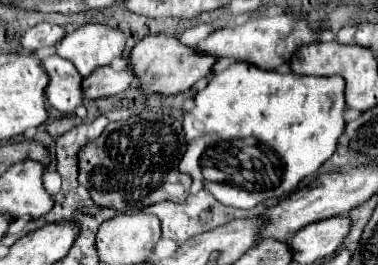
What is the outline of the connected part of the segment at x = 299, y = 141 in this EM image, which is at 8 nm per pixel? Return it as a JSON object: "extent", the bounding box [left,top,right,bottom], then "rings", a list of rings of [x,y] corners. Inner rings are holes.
{"extent":[180,62,346,208],"rings":[[[234,62],[230,64],[226,70],[214,74],[214,78],[210,80],[210,84],[200,90],[196,96],[194,96],[194,110],[186,112],[184,114],[184,132],[186,132],[186,142],[188,142],[188,148],[186,148],[186,154],[182,156],[182,162],[180,162],[180,172],[186,172],[190,174],[194,180],[202,178],[202,168],[204,166],[216,166],[218,170],[226,172],[228,174],[228,180],[224,182],[210,182],[210,180],[204,180],[204,188],[222,204],[226,206],[234,206],[234,208],[254,208],[256,204],[260,204],[262,200],[268,200],[268,198],[282,198],[290,192],[296,190],[296,186],[310,174],[314,174],[322,162],[326,162],[338,148],[338,138],[344,134],[344,126],[346,126],[346,120],[344,120],[344,110],[346,110],[346,98],[344,98],[344,90],[346,90],[346,82],[344,78],[340,76],[300,76],[300,74],[294,74],[294,72],[288,72],[288,74],[280,74],[276,70],[262,70],[254,64],[248,64],[248,62]]]}

